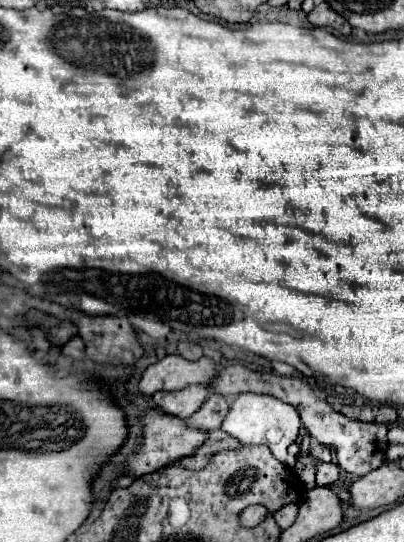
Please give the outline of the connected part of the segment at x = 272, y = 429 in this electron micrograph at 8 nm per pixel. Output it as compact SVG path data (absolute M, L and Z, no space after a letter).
M239 394L233 402L231 408L225 414L225 420L221 424L221 430L227 432L229 436L237 438L241 444L265 444L271 448L273 456L294 469L296 457L287 452L287 446L295 442L297 434L301 428L301 418L297 414L297 410L291 404L285 404L281 400L277 400L275 396L267 396L267 394Z

